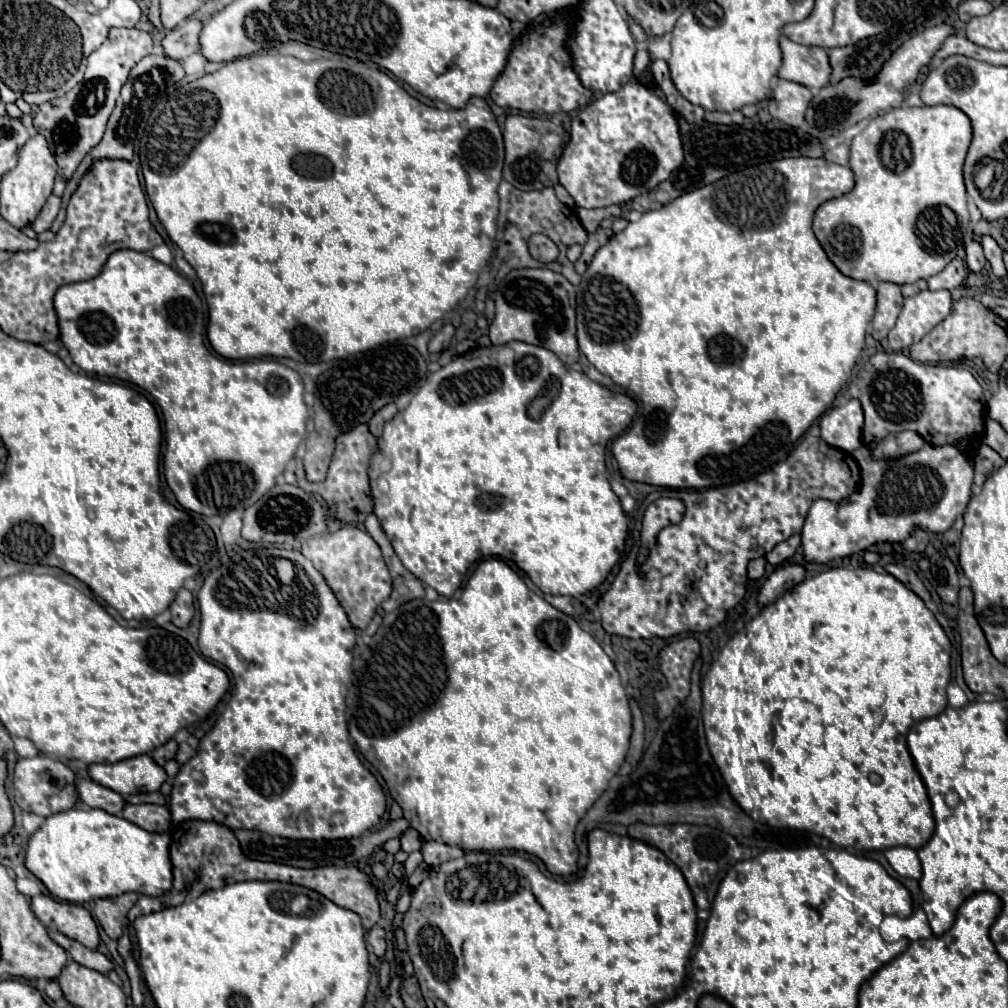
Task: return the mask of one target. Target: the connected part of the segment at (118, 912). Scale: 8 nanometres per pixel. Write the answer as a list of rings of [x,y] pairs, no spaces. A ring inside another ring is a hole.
[[[121,894],[117,898],[95,900],[93,914],[109,938],[117,940],[123,934],[123,924],[127,920],[127,912],[135,904],[135,900],[137,900],[137,894]]]

